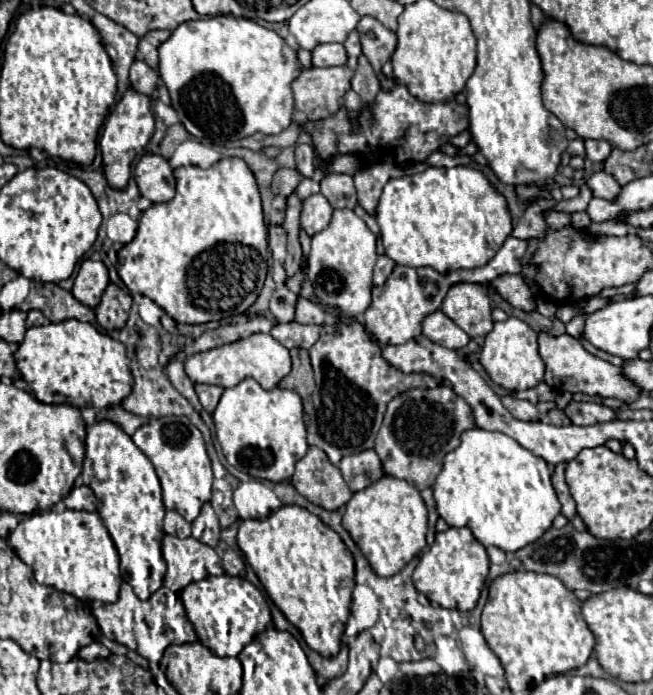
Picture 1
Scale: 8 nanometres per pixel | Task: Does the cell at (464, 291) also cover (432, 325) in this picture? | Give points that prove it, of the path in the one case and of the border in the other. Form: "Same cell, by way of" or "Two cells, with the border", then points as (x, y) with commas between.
Two cells, with the border (441, 309), (472, 340)

